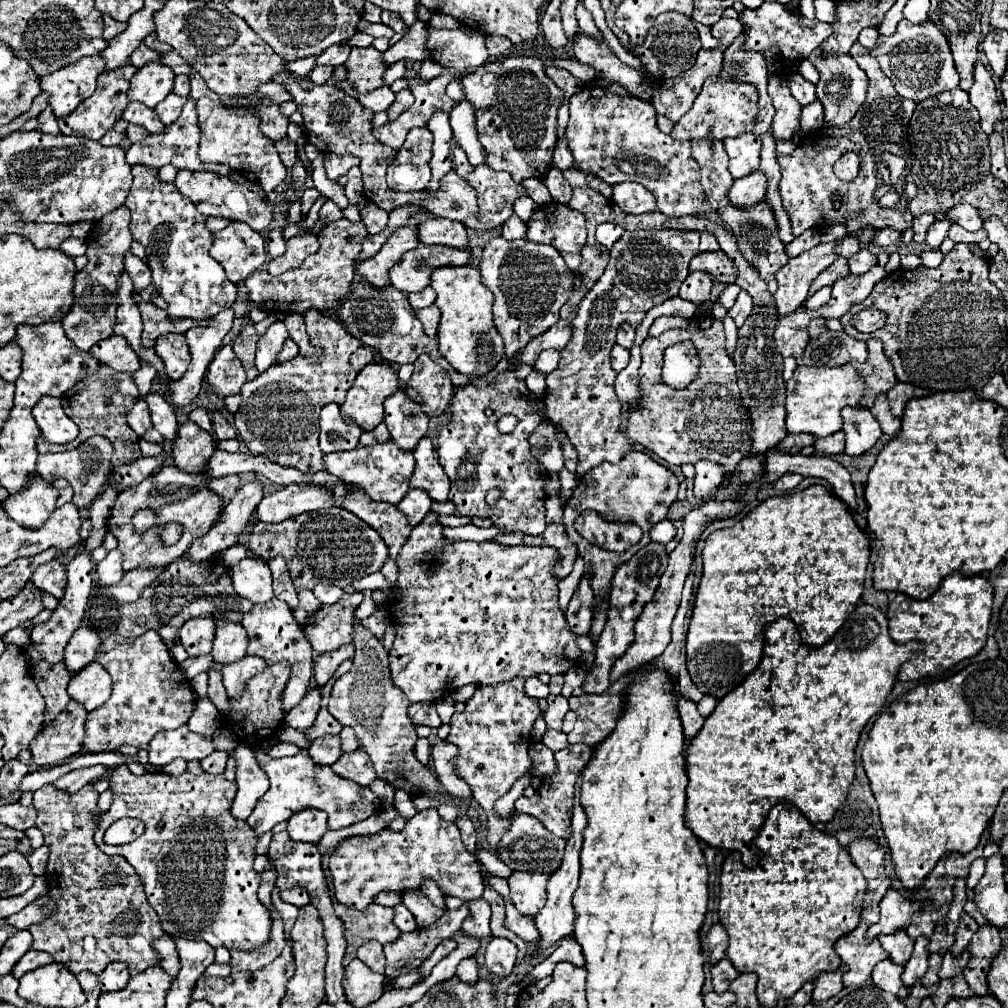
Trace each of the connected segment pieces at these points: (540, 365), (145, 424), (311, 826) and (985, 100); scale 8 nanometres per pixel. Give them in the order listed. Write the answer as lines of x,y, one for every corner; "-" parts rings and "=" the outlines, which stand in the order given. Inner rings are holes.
546,349
540,353
540,357
536,359
534,363
534,369
542,371
542,373
550,373
558,367
558,361
560,361
560,353
556,349
=
138,399
136,405
132,407
132,411
128,413
128,425
130,425
138,435
144,435
144,433
152,427
148,403
144,403
144,399
=
304,809
288,819
288,833
294,841
318,843
318,839
328,831
326,813
318,809
=
980,61
974,67
974,85
968,91
968,95
970,95
970,103
980,113
982,131
986,135
992,135
996,123
1002,121
1002,109
1000,109
1000,103
998,103
998,97
996,97
994,81

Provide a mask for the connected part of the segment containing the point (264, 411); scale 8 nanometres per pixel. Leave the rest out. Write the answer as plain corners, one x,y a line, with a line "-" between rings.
308,311
304,321
306,327
312,329
308,331
312,343
324,349
324,357
306,359
298,355
246,381
240,391
242,403
234,415
234,425
250,453
262,453
278,465
296,467
300,471
322,471
324,453
318,447
318,415
326,403
342,403
348,387
352,387
358,371
350,365
350,355
360,347
360,341
326,313

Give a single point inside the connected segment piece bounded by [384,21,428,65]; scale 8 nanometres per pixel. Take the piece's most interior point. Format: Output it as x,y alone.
414,47

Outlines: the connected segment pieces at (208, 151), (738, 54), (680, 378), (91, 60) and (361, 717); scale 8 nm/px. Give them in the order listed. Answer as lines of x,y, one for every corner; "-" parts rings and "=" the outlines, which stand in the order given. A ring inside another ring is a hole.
200,97
196,101
198,111
198,123
202,129
200,137
200,159
204,163
224,163
236,169
240,175
248,177
256,185
262,187
262,191
270,193
276,189
280,181
286,179
288,169
282,165
276,145
272,139
264,137
260,133
260,117
246,107
222,107
216,105
210,97
=
740,35
726,51
724,51
724,65
722,71
730,73
734,79
754,83
762,97
766,97
766,83
768,83
768,65
766,59
756,51
742,49
744,35
=
682,341
680,345
672,345
664,351
662,377
668,385
684,389
696,377
696,371
698,371
698,357
692,341
=
94,55
40,77
40,89
48,93
48,105
52,107
56,119
68,117
80,105
80,101
94,93
96,77
102,73
102,69
104,61
=
356,623
354,627
354,647
356,647
356,655
352,659
354,665
346,675
336,679
330,693
328,711
334,715
334,719
338,719
338,723
354,729
360,749
366,751
374,763
374,771
378,779
390,783
394,789
404,789
410,797
422,793
428,795
438,793
440,779
428,765
418,763
414,755
416,731
406,713
410,701
392,683
386,649
360,623

